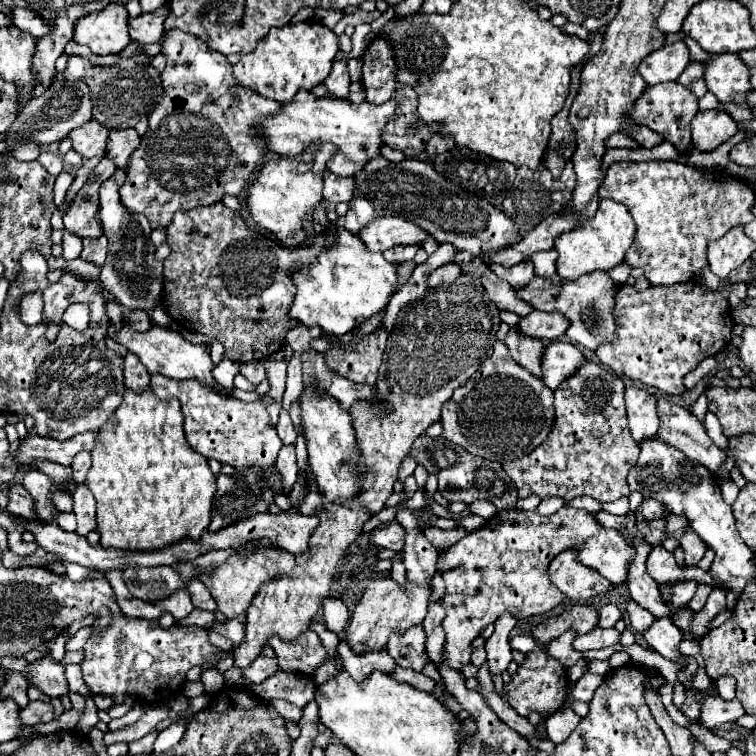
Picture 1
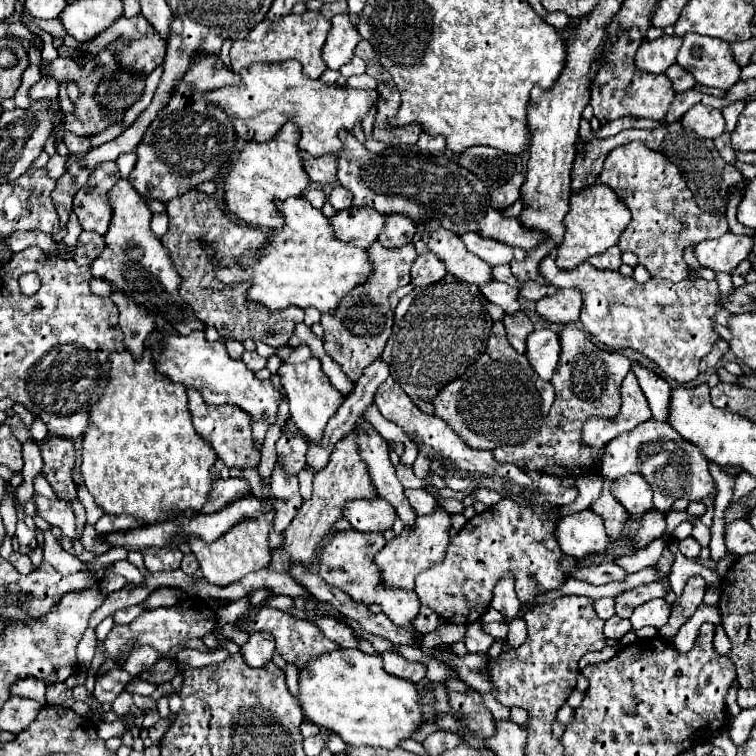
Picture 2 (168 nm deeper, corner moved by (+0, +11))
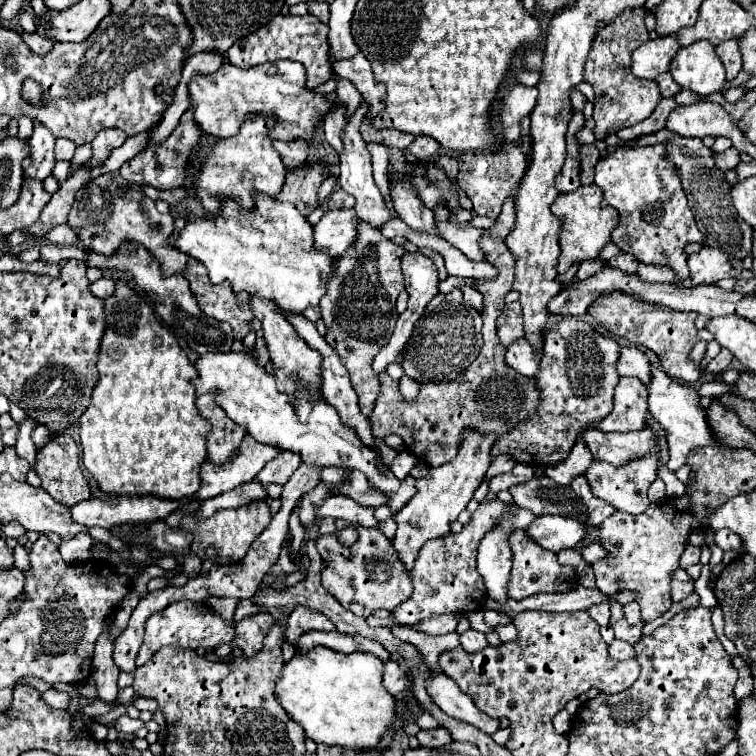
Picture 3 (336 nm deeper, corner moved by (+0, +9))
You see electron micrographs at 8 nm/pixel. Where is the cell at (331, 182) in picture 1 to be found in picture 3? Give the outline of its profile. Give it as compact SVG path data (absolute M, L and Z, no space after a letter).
M303 138L289 140L289 142L273 140L273 148L281 156L281 160L287 168L301 168L301 164L307 164L311 158L307 142Z

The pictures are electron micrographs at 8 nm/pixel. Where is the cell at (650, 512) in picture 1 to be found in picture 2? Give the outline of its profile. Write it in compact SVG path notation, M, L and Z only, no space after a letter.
M623 476L623 480L615 482L613 492L633 516L643 516L653 510L653 490L643 476Z

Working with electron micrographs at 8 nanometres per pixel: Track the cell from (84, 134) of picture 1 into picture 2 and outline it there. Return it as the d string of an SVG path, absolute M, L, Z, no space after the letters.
M65 132L63 142L67 144L69 152L73 152L73 154L87 154L91 150L91 142L87 136L77 136L77 134Z

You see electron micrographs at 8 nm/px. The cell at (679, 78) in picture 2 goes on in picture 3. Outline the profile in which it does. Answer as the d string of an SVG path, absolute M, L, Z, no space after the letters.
M669 72L659 74L659 78L655 78L655 82L657 82L659 92L661 92L661 96L663 96L663 98L673 98L673 96L681 90L681 88L677 86L677 82L671 78L671 74L669 74Z

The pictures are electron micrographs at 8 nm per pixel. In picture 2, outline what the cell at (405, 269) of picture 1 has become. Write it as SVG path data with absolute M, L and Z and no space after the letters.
M375 242L367 252L371 254L371 262L375 264L375 272L371 274L371 280L355 288L351 296L345 296L335 316L327 316L327 314L321 316L321 326L325 330L325 336L323 336L325 352L341 366L341 370L353 382L357 382L363 370L381 356L385 342L391 334L391 326L393 326L393 310L389 308L387 296L395 288L409 284L411 266L417 258L413 244L407 244L403 248L383 248L383 244Z

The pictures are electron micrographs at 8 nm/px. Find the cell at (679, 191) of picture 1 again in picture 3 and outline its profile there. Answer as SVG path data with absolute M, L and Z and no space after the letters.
M667 144L653 146L635 146L635 148L615 148L609 156L601 158L595 166L595 184L603 190L603 206L613 206L619 212L619 224L611 232L611 240L621 252L633 254L639 262L645 264L665 264L671 266L679 278L687 278L687 254L685 246L689 242L703 242L695 218L687 206L685 192L681 188L681 176L667 158Z

